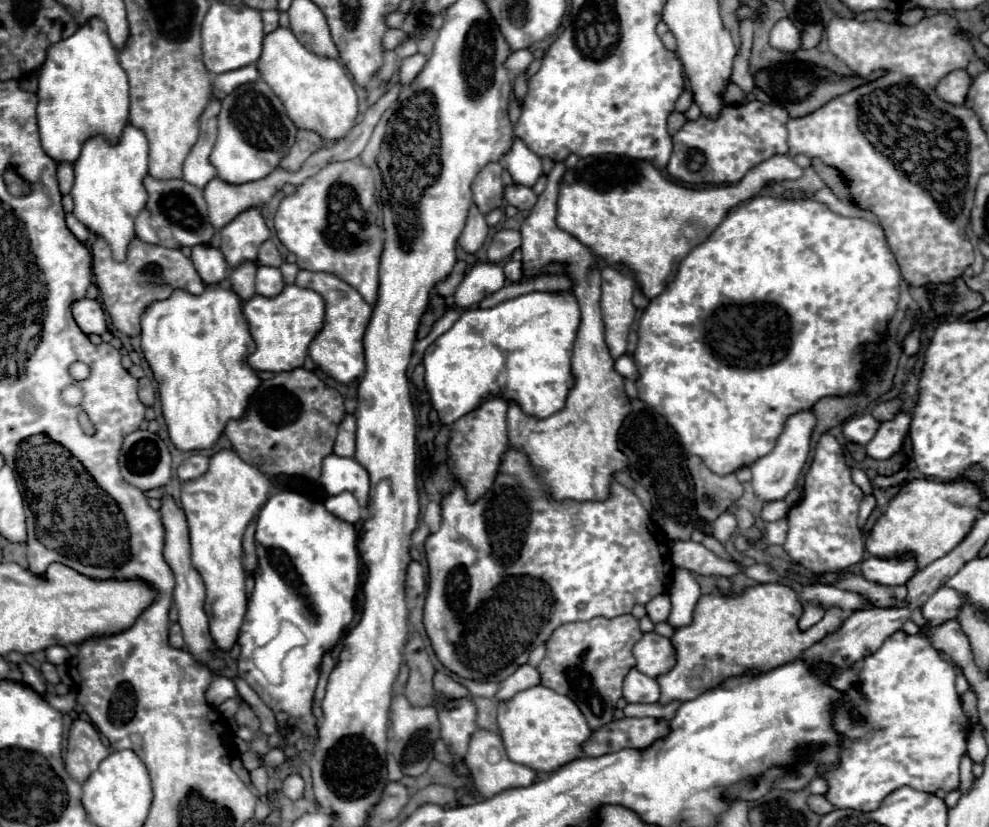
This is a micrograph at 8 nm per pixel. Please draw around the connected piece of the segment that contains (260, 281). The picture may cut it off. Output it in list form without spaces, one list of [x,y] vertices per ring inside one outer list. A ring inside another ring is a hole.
[[[259,266],[255,278],[255,292],[261,296],[277,296],[283,290],[285,282],[281,278],[281,270],[273,266]]]

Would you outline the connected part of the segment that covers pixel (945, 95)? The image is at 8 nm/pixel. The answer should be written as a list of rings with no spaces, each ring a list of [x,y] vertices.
[[[953,70],[937,84],[937,94],[945,102],[965,104],[969,86],[971,86],[971,76],[967,74],[967,70]]]

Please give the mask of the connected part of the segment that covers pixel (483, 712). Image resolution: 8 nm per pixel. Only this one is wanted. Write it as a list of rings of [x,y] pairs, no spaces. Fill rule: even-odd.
[[[471,698],[475,708],[477,708],[477,728],[479,730],[493,730],[499,734],[497,728],[497,702],[493,698]]]

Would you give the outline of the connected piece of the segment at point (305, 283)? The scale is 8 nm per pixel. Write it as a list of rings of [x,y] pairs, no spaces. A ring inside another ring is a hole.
[[[299,270],[297,286],[301,288],[311,288],[319,292],[325,300],[325,324],[321,332],[313,338],[309,344],[309,356],[311,360],[333,380],[341,384],[351,384],[361,374],[365,372],[365,362],[363,362],[363,334],[369,324],[373,308],[363,300],[363,296],[343,280],[339,280],[333,274],[325,272],[309,272],[309,270]]]

